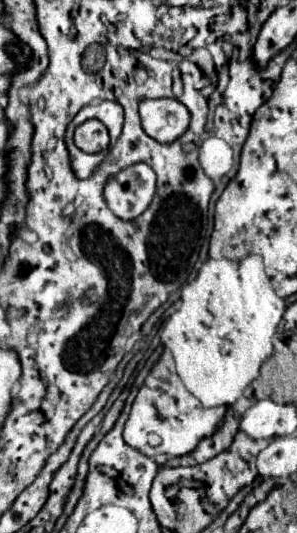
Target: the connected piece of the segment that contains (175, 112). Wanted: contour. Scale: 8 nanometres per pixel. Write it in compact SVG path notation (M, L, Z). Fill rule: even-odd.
M141 99L141 125L159 143L175 141L189 125L189 111L177 99Z

